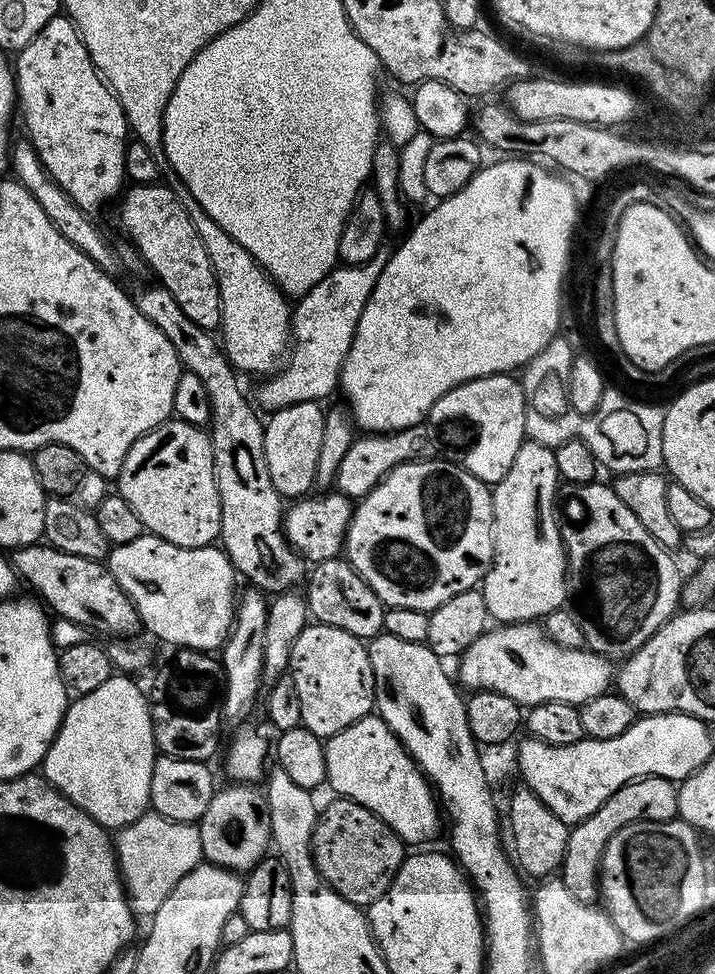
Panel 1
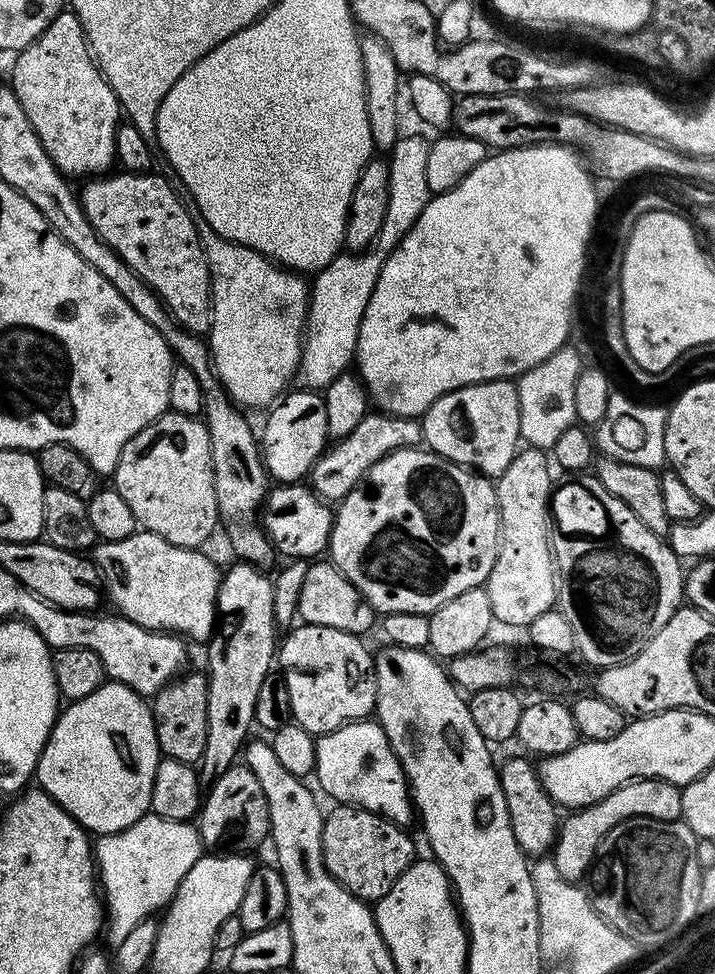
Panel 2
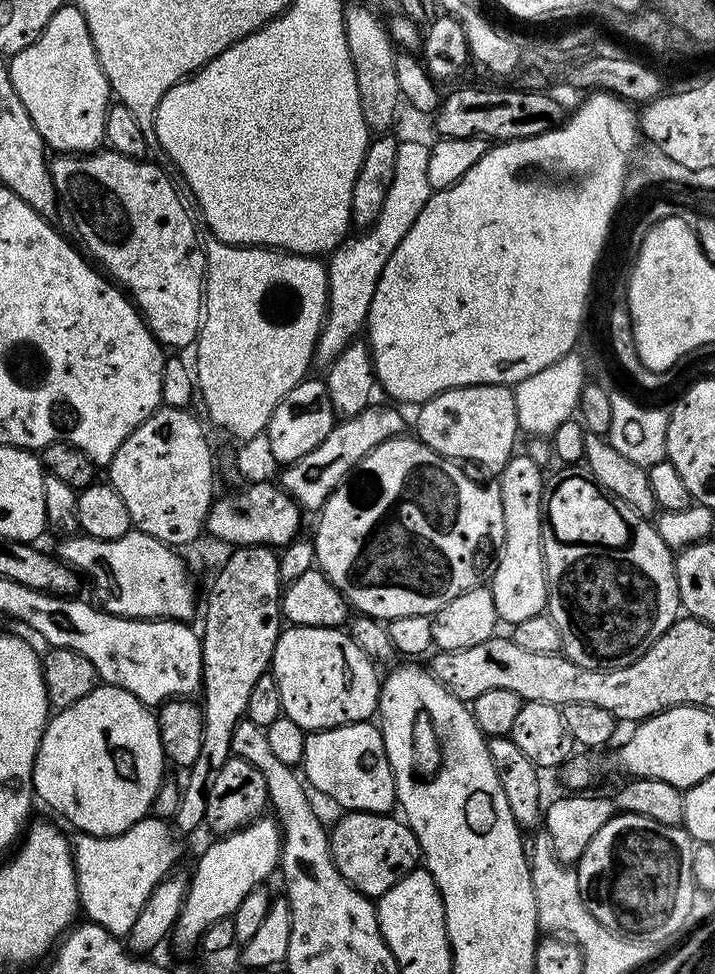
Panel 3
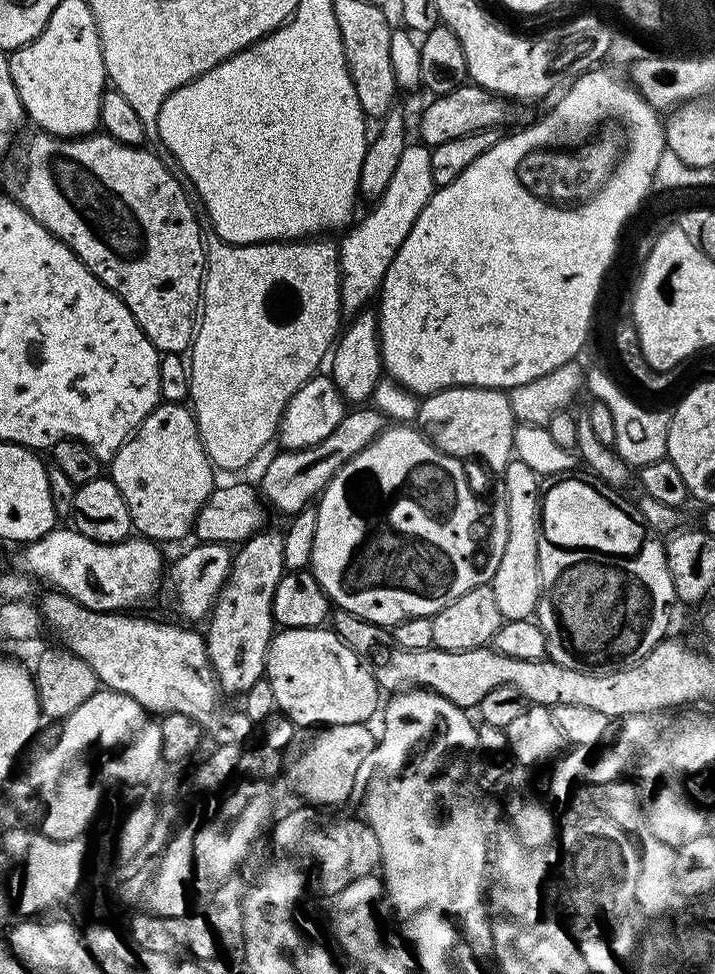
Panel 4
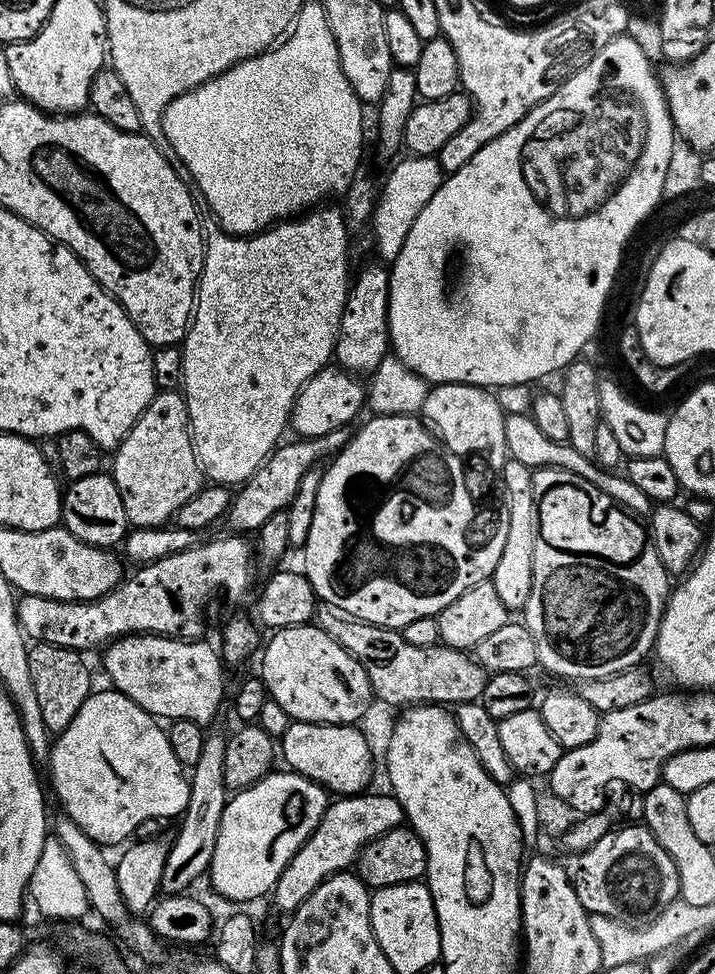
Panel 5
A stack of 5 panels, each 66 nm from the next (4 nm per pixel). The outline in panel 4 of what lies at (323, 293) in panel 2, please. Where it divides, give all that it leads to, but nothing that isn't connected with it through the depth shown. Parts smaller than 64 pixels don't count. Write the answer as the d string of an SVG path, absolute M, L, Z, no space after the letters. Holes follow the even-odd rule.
M420 142L409 143L402 152L386 193L380 196L362 222L349 227L341 235L343 238L338 242L337 252L341 271L341 309L345 313L355 314L365 309L367 300L379 293L386 270L392 266L395 254L400 252L402 242L409 236L418 215L424 212L426 202L436 189L431 173L431 157L432 151L428 146Z

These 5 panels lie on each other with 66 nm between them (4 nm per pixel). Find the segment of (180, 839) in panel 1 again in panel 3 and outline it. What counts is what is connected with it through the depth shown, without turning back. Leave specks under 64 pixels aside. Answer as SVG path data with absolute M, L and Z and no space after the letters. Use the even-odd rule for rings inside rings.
M147 816L120 835L94 836L79 833L73 843L73 860L76 868L76 884L79 887L81 911L91 923L99 924L112 936L127 937L137 921L147 898L153 893L158 882L165 879L179 863L180 848L172 836L173 831L165 825L163 819Z

